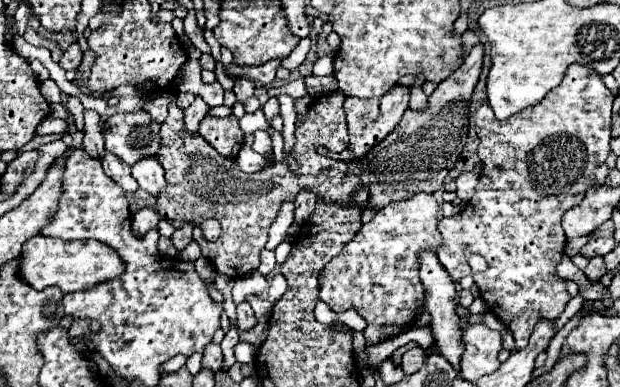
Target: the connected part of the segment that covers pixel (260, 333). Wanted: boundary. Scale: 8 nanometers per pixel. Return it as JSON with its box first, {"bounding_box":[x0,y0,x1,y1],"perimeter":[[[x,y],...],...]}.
{"bounding_box":[240,324,268,344],"perimeter":[[[256,324],[252,330],[244,332],[240,330],[240,342],[250,342],[250,344],[262,344],[266,340],[266,330],[268,324]]]}

